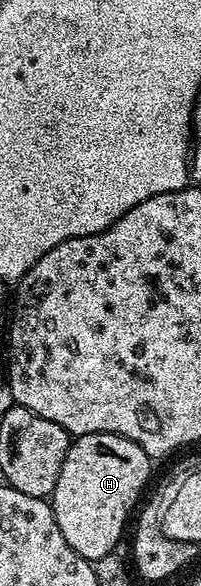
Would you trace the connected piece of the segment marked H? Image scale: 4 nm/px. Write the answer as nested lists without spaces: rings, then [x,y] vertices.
[[[80,434],[71,441],[68,456],[64,456],[64,468],[60,468],[60,480],[56,480],[52,505],[56,524],[60,524],[60,532],[64,532],[64,540],[68,540],[75,552],[91,564],[100,556],[108,556],[119,549],[118,541],[126,530],[126,521],[129,518],[131,521],[143,497],[142,489],[150,478],[150,466],[152,459],[131,438],[119,434]]]

